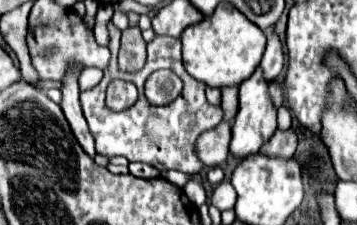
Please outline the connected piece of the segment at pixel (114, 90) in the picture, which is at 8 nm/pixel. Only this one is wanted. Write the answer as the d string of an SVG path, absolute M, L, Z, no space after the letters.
M112 80L108 86L108 106L110 108L130 108L138 100L136 86L124 80Z

